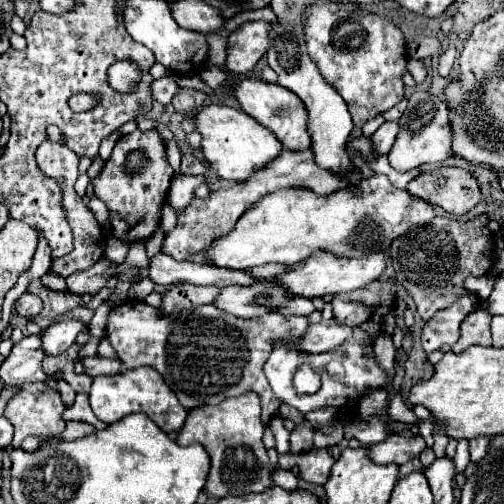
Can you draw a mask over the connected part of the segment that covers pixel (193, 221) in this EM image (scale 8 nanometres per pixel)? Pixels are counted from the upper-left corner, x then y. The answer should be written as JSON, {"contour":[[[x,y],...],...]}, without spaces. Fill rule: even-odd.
{"contour":[[[310,149],[300,151],[300,153],[282,151],[274,161],[270,161],[264,167],[260,167],[258,171],[254,171],[246,181],[236,183],[236,185],[226,187],[226,189],[210,191],[210,195],[206,199],[194,197],[188,203],[188,207],[178,213],[176,227],[170,233],[166,233],[162,253],[174,257],[176,261],[186,261],[190,255],[200,253],[204,249],[204,245],[208,245],[208,239],[220,237],[220,233],[228,233],[228,229],[232,229],[232,223],[236,223],[236,219],[240,219],[240,215],[248,207],[252,207],[260,197],[264,197],[266,193],[294,187],[294,189],[308,189],[308,191],[318,193],[318,195],[330,195],[338,189],[344,189],[344,185],[346,185],[344,179],[340,179],[332,173],[326,173],[326,169],[320,169],[312,161]]]}

